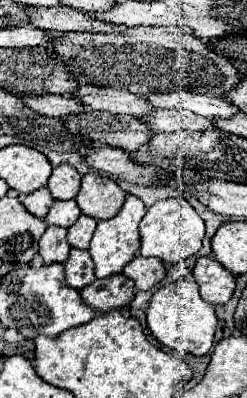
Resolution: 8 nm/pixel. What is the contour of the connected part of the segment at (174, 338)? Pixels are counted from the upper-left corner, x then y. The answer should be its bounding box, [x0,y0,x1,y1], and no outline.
[147,278,217,356]

